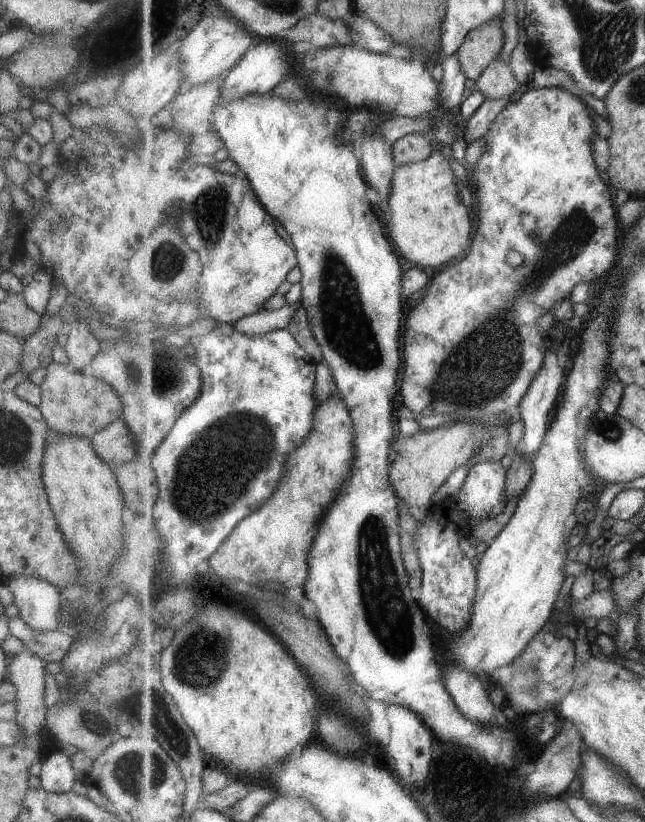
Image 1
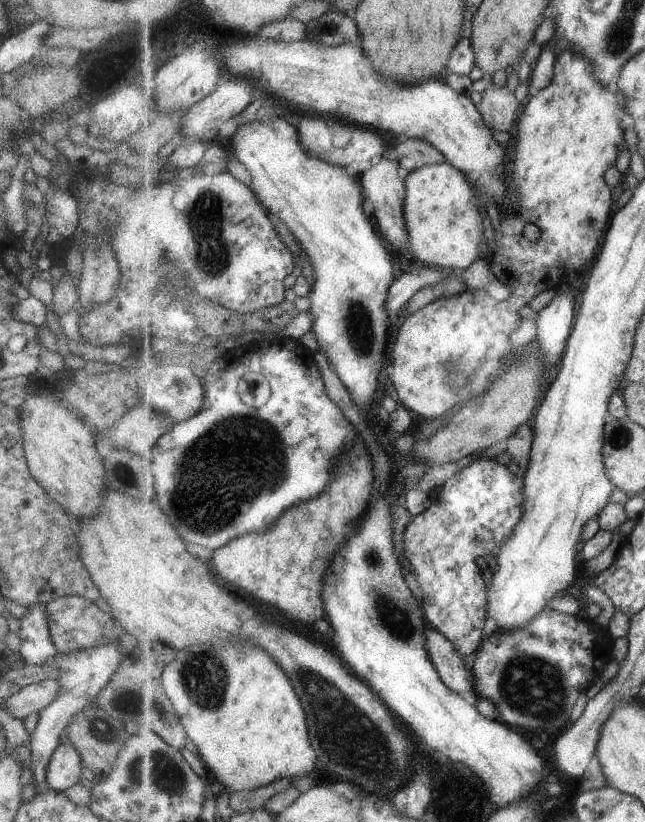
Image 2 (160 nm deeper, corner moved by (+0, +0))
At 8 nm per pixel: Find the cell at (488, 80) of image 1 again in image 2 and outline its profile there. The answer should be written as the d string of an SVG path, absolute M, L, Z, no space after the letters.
M492 82L482 93L482 103L479 105L483 121L489 129L515 135L515 124L521 112L521 102L505 84L501 87Z

